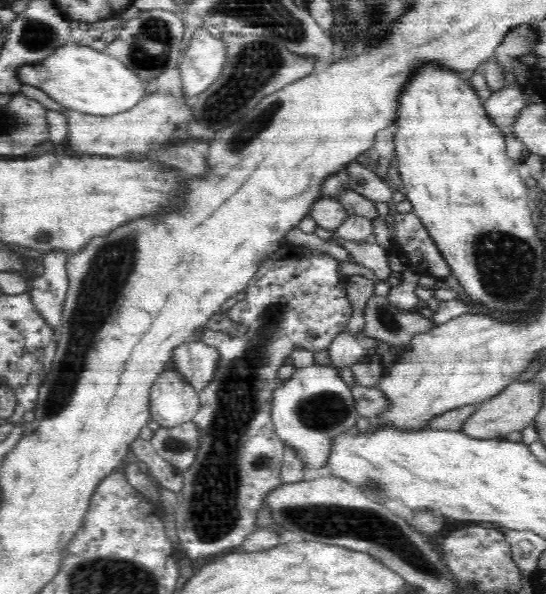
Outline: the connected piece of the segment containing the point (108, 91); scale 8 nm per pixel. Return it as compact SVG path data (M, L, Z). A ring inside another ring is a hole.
M74 41L58 47L44 61L21 65L17 71L17 79L21 84L40 88L63 108L97 116L110 116L133 109L147 96L147 84L144 80L120 60L106 51L100 52Z

